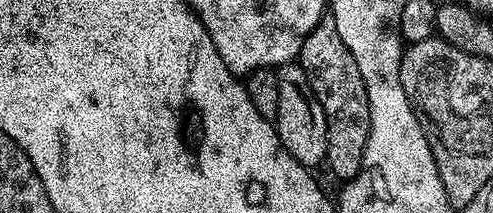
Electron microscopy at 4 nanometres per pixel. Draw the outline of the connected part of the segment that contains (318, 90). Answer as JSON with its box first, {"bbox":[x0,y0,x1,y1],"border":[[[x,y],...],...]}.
{"bbox":[298,17,370,181],"border":[[[325,17],[314,25],[314,29],[302,41],[302,49],[298,56],[300,68],[306,73],[306,81],[310,81],[310,89],[314,97],[318,97],[318,105],[322,105],[322,113],[326,113],[326,167],[329,167],[340,181],[353,179],[362,165],[362,157],[366,153],[366,141],[370,137],[370,101],[366,97],[366,81],[362,81],[362,73],[358,73],[358,65],[354,57],[350,57],[350,49],[346,49],[346,41],[338,34],[338,25],[334,25],[331,17]]]}

